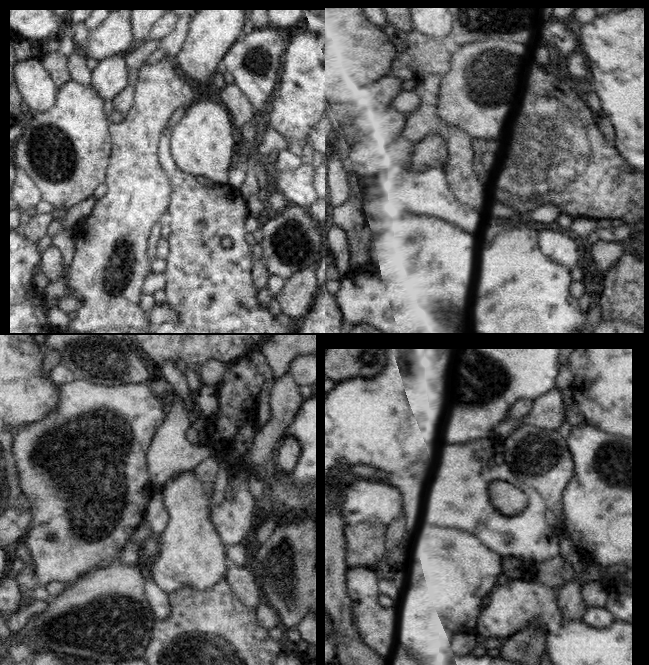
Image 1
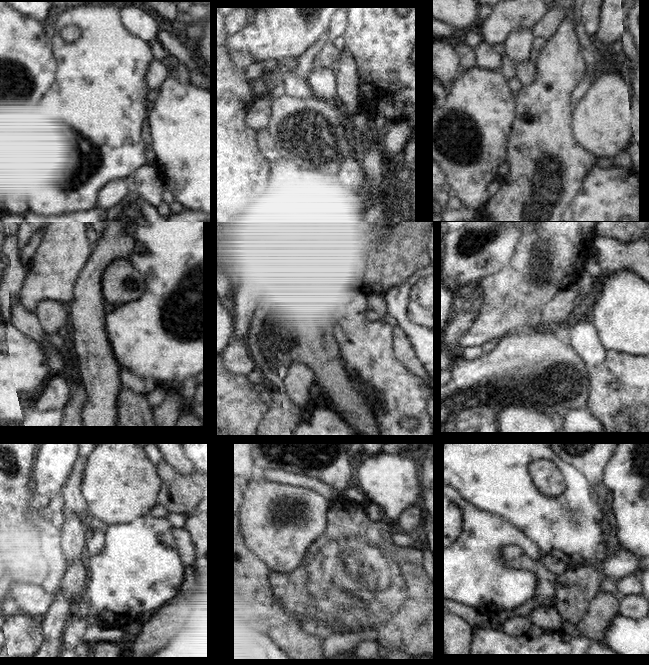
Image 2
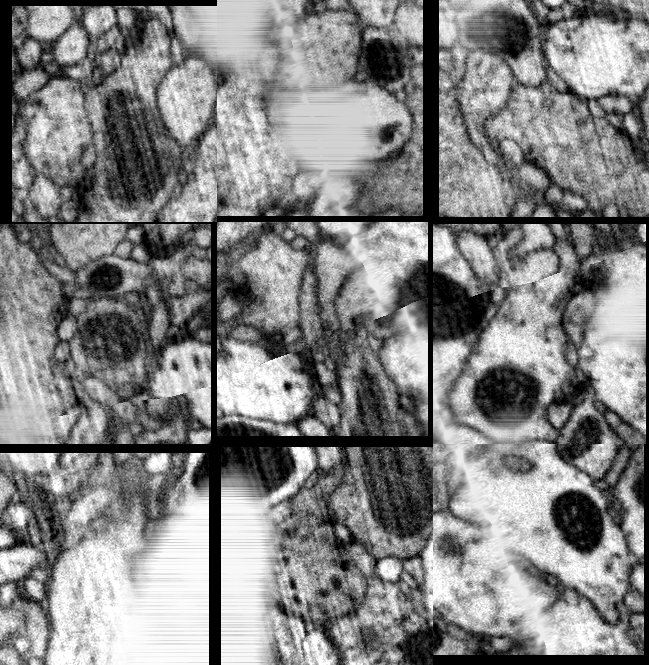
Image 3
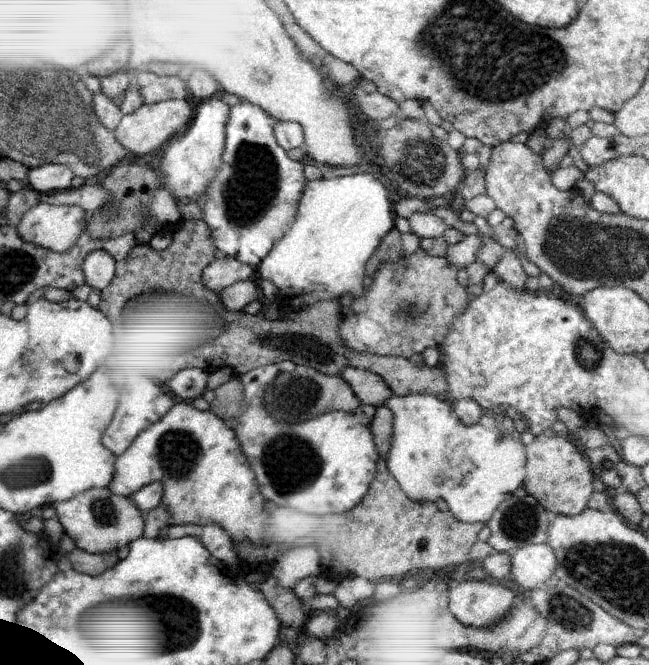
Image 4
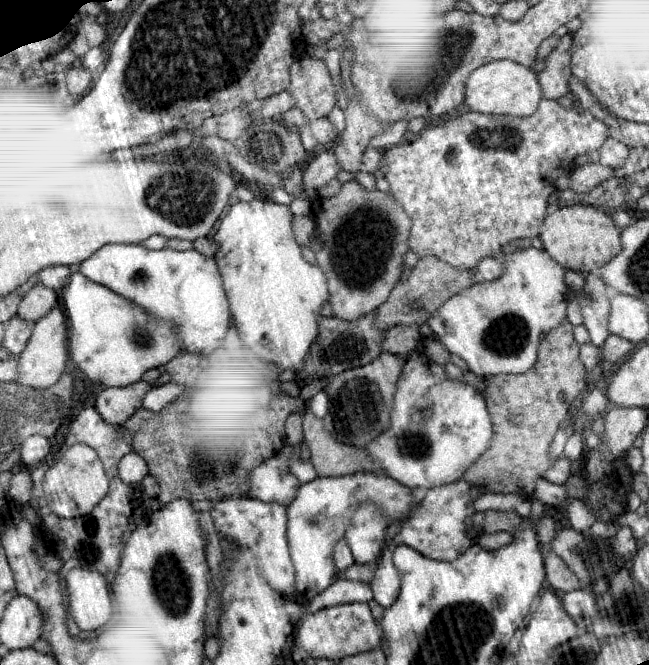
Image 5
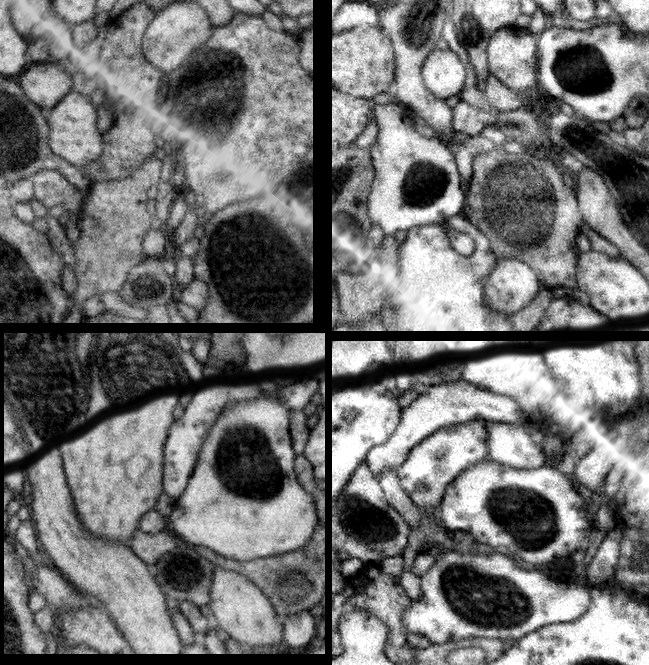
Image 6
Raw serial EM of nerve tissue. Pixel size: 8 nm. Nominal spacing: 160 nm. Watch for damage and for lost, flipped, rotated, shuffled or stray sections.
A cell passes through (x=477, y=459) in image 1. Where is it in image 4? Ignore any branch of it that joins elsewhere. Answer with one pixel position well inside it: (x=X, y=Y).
(x=53, y=454)

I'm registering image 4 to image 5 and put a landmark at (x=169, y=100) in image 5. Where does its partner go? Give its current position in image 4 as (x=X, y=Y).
(x=412, y=67)

